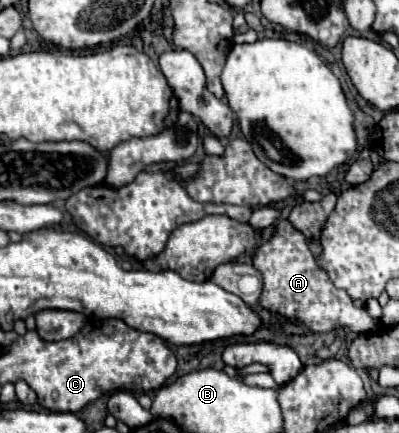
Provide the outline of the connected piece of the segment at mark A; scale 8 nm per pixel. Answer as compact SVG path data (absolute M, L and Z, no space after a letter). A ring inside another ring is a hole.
M280 220L268 242L264 242L256 256L254 268L264 276L264 292L260 296L260 306L282 316L292 316L302 320L312 332L330 332L334 328L350 328L352 332L370 332L380 320L372 318L364 308L356 308L348 292L342 292L326 276L326 270L318 268L316 258L308 250L304 236L292 228L288 220Z

